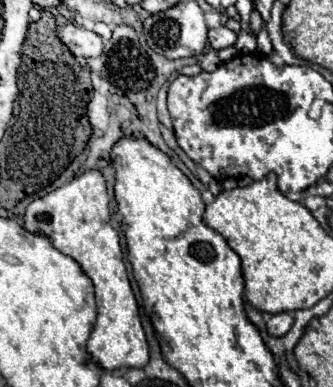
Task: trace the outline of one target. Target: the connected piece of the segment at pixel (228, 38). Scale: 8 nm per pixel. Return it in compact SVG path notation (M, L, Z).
M226 26L216 28L216 30L208 30L208 42L212 46L212 50L220 50L226 46L232 46L236 42L236 34L232 30L228 30Z

